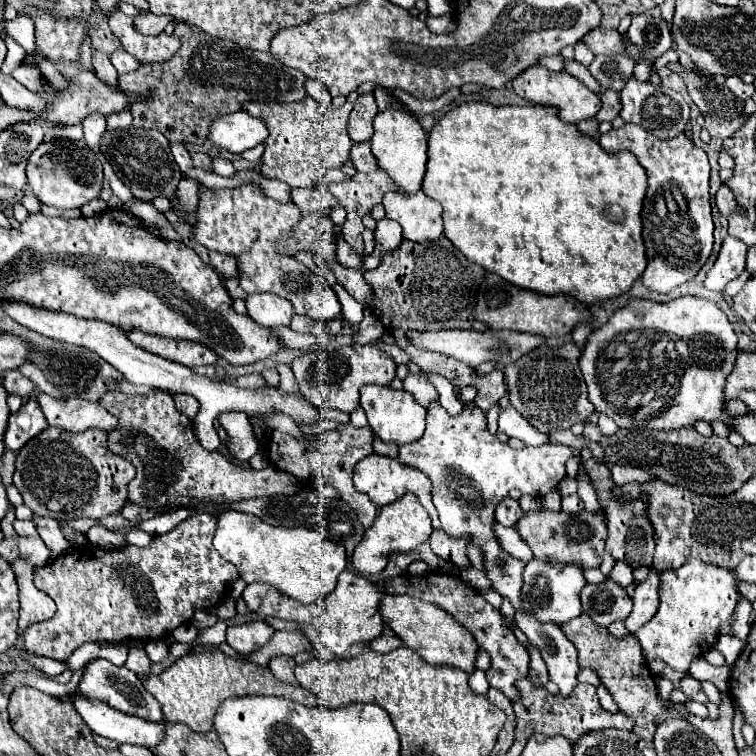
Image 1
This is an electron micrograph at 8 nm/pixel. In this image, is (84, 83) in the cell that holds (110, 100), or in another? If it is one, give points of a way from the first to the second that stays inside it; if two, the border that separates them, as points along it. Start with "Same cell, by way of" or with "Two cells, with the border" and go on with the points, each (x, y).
Same cell, by way of (99, 88)

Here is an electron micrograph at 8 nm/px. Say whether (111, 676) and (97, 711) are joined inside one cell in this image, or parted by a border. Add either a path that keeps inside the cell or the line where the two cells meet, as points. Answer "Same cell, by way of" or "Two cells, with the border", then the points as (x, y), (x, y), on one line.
Two cells, with the border (77, 692), (85, 698), (107, 703), (110, 707), (114, 707), (115, 710), (147, 719), (149, 722), (162, 722), (163, 720)

